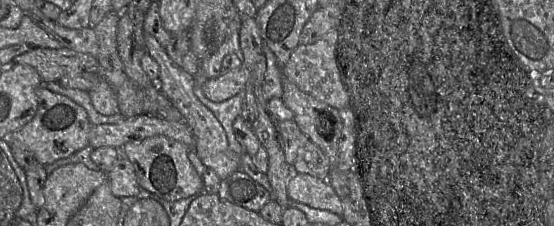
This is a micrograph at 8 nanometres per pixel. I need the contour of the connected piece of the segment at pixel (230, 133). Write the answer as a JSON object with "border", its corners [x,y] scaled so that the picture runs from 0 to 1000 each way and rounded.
{"border":[[[361,288],[352,341],[350,416],[394,527],[404,566],[415,655],[430,686],[440,681],[440,655],[428,619],[422,588],[422,535],[435,509],[440,509],[440,465],[444,460],[442,407],[433,407],[428,420],[403,451],[384,451],[372,429],[366,403],[366,372],[377,350],[365,310]]]}

